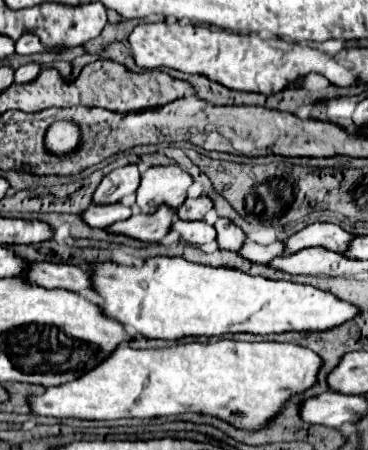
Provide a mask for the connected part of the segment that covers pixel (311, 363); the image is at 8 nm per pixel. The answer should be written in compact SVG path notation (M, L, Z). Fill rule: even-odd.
M220 338L214 342L190 342L176 344L158 350L134 350L126 344L104 360L98 368L86 372L74 382L62 386L50 386L42 396L32 396L30 406L34 414L54 418L82 418L82 420L116 420L116 418L160 418L196 412L214 416L234 428L256 432L264 430L286 406L294 394L302 394L318 382L322 358L296 344L278 342L234 342Z

